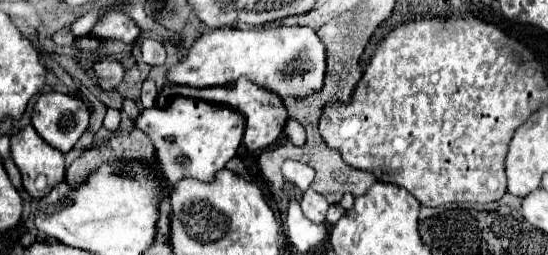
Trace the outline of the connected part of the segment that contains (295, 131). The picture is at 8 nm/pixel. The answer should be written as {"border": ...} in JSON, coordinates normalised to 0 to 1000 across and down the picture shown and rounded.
{"border":[[[535,467],[524,475],[520,529],[535,569],[553,569],[557,561],[557,506],[549,506],[549,490],[542,475],[535,475]]]}

